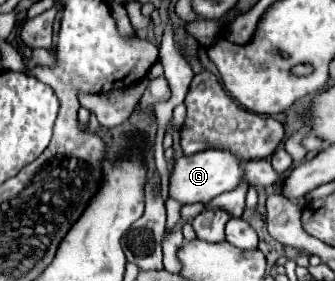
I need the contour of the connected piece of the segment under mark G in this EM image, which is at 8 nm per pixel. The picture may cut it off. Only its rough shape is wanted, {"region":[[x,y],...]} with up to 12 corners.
{"region":[[210,148],[180,156],[170,196],[208,204],[244,180],[240,156]]}

